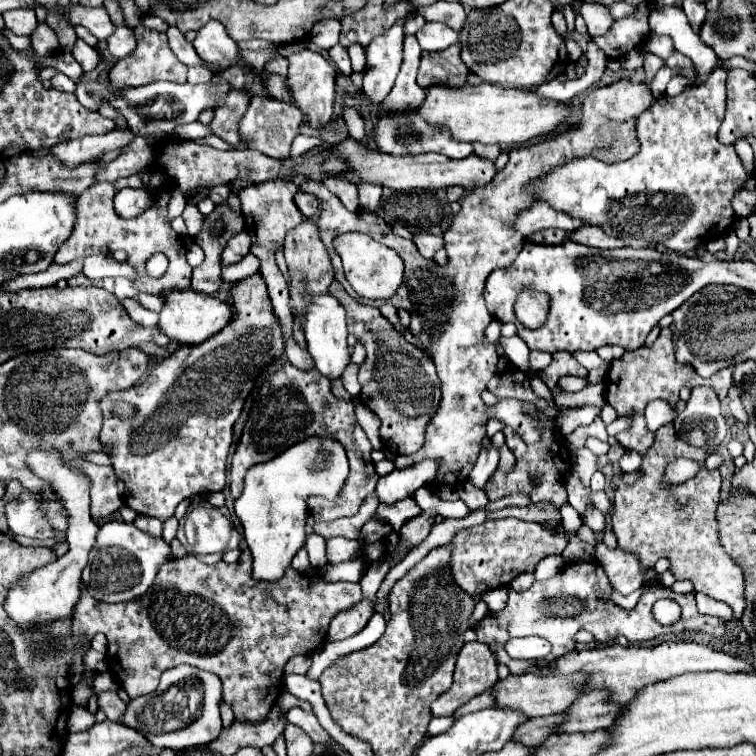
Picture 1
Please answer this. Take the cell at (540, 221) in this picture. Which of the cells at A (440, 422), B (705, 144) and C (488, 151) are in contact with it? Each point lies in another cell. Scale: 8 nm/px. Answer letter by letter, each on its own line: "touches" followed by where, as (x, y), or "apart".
A: touches (518, 216)
B: touches (561, 210)
C: apart

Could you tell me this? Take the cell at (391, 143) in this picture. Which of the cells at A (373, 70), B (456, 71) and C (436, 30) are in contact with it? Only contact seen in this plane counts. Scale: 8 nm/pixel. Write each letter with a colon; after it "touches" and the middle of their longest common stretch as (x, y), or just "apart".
A: touches (399, 70)
B: touches (417, 73)
C: touches (418, 43)

